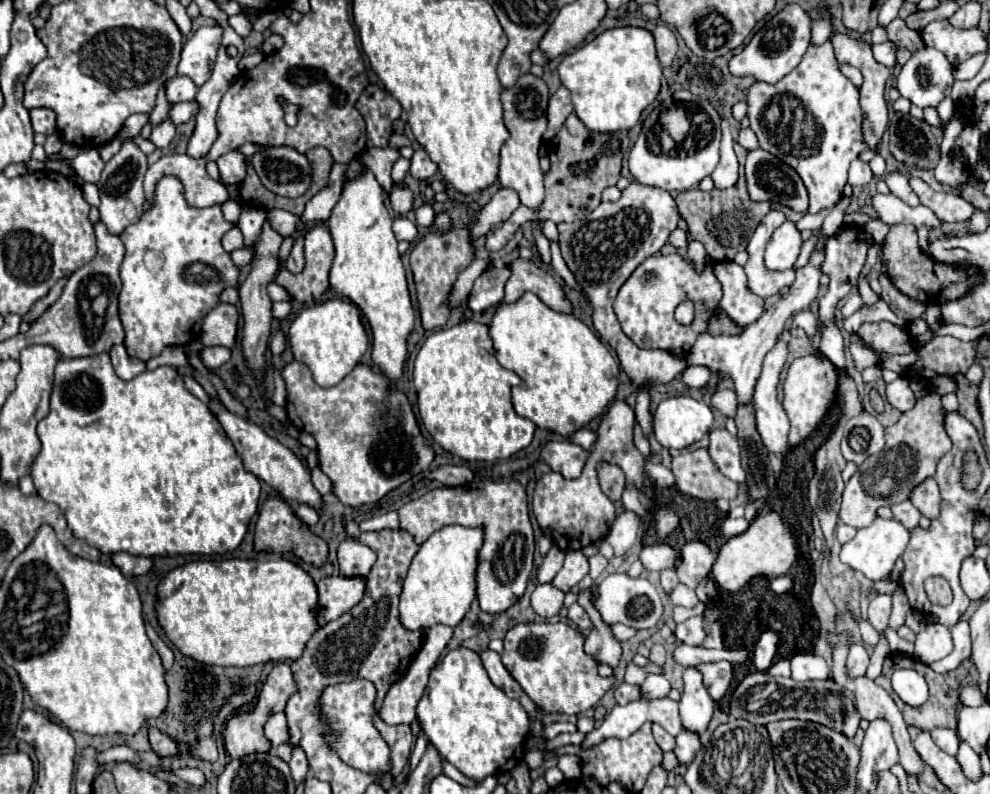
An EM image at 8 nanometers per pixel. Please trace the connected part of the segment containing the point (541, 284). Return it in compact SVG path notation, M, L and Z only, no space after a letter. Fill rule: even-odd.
M516 258L508 264L510 278L504 286L504 300L516 302L524 292L534 292L548 308L570 314L570 302L564 298L562 288L552 278L552 274L538 268L532 260Z

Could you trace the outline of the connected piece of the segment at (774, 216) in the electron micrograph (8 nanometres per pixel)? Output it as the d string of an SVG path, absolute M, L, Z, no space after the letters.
M770 210L762 224L758 224L754 236L750 238L746 252L748 252L748 262L744 266L746 278L748 278L748 288L750 292L762 296L762 298L770 298L772 294L778 294L784 286L790 286L795 280L795 271L788 269L785 271L770 271L764 266L764 246L770 240L772 232L784 222L784 214L780 210Z

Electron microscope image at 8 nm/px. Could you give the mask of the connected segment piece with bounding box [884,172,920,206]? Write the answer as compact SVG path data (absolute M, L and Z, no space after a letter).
M892 172L892 174L888 174L884 180L886 180L890 192L892 192L894 196L898 196L902 202L906 202L906 204L910 204L910 206L918 206L918 204L920 204L918 196L912 192L912 188L910 188L910 184L908 184L908 178L906 178L902 172Z

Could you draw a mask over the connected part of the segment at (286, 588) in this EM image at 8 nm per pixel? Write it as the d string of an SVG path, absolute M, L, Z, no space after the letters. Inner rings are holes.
M228 558L228 560L194 560L188 562L184 566L178 566L174 570L170 570L158 584L156 590L156 618L158 618L158 626L164 630L166 638L188 658L198 660L202 664L218 664L218 666L254 666L254 664L266 664L266 662L284 662L284 660L298 660L298 656L302 656L302 650L306 646L306 642L310 640L310 636L318 630L316 624L316 604L318 604L318 592L316 592L316 584L312 582L312 578L298 566L292 564L284 558L278 560L268 560L268 562L258 562L258 560L238 560L238 558Z

